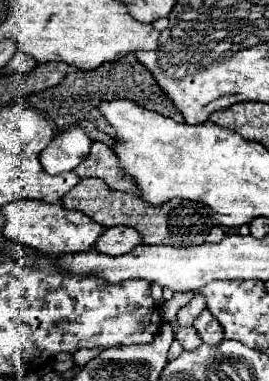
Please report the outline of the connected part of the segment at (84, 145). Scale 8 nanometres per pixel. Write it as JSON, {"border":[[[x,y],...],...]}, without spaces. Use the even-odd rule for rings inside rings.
{"border":[[[82,127],[58,133],[52,143],[40,153],[40,163],[46,173],[58,175],[76,169],[90,153],[92,139]]]}

